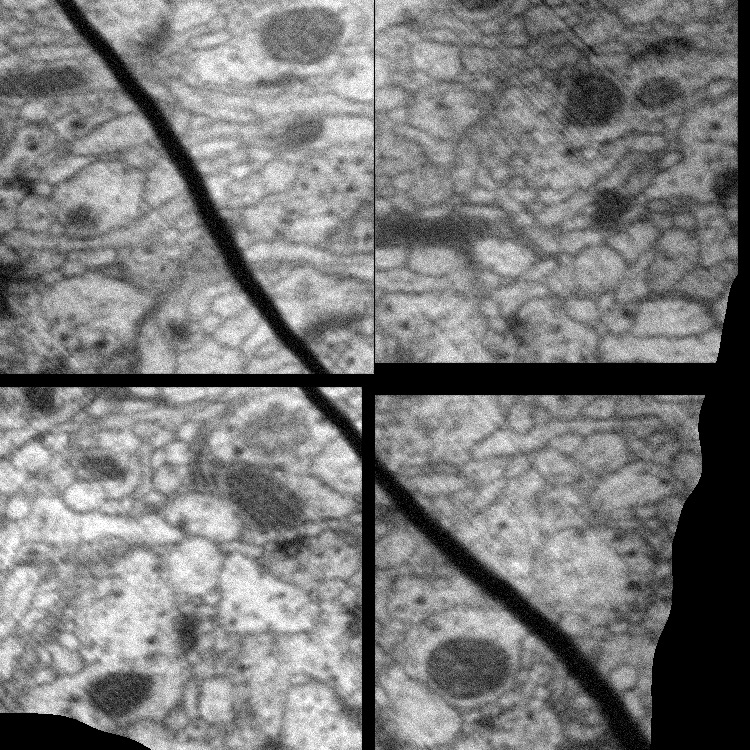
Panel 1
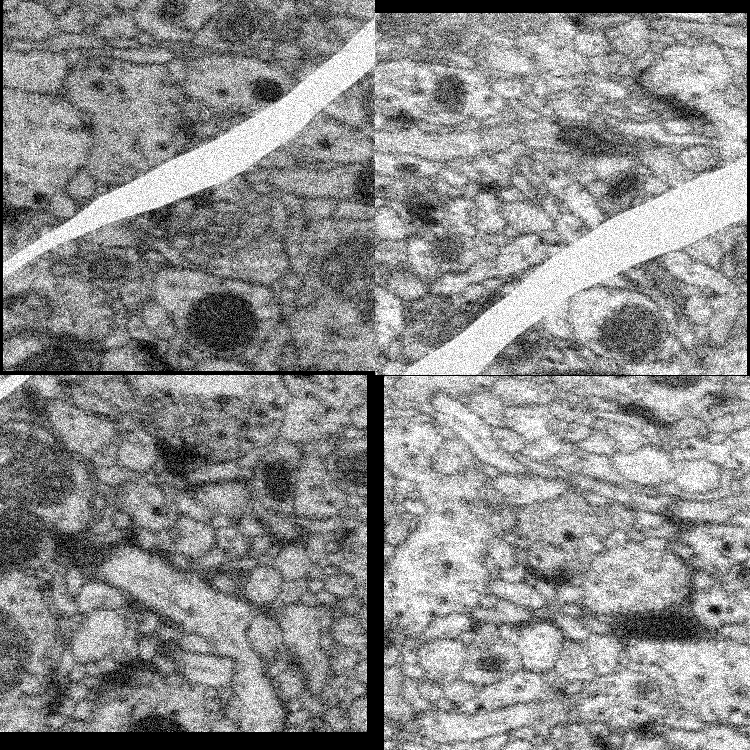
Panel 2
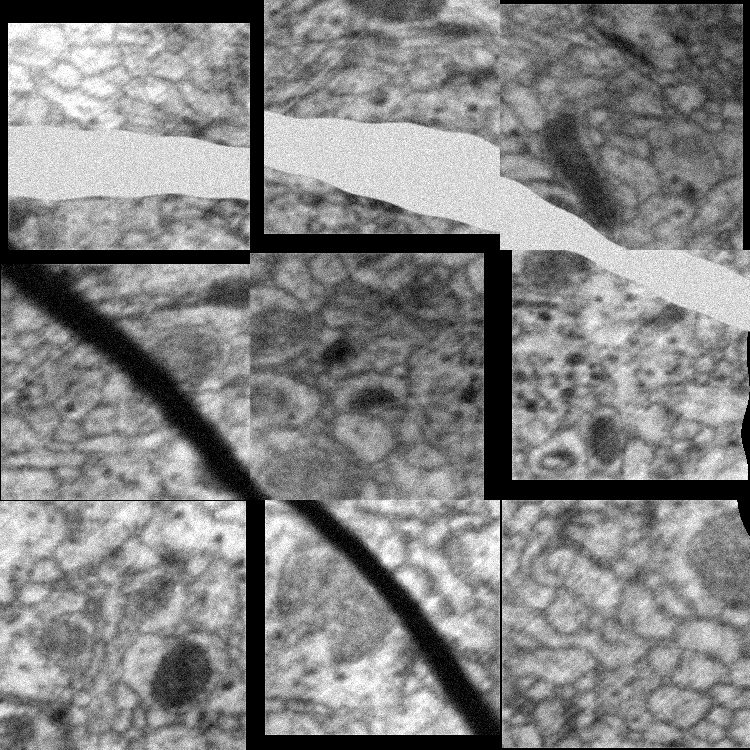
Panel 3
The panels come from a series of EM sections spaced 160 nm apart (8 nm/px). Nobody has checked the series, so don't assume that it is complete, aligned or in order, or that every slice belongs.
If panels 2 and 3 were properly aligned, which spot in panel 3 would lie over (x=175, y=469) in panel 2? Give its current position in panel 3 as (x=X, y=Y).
(x=474, y=460)

